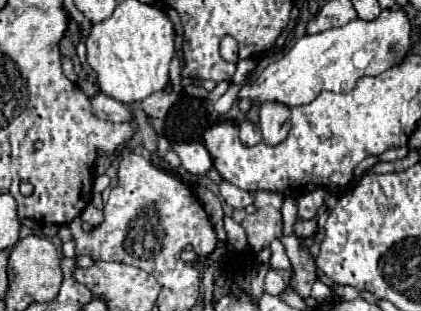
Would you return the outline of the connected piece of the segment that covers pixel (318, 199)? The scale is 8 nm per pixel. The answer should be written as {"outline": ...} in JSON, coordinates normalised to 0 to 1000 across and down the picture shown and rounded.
{"outline":[[[748,605],[743,617],[720,624],[715,630],[715,662],[710,662],[710,701],[739,707],[753,688],[753,675],[762,669],[762,656],[767,656],[767,630],[772,630],[767,605]]]}

